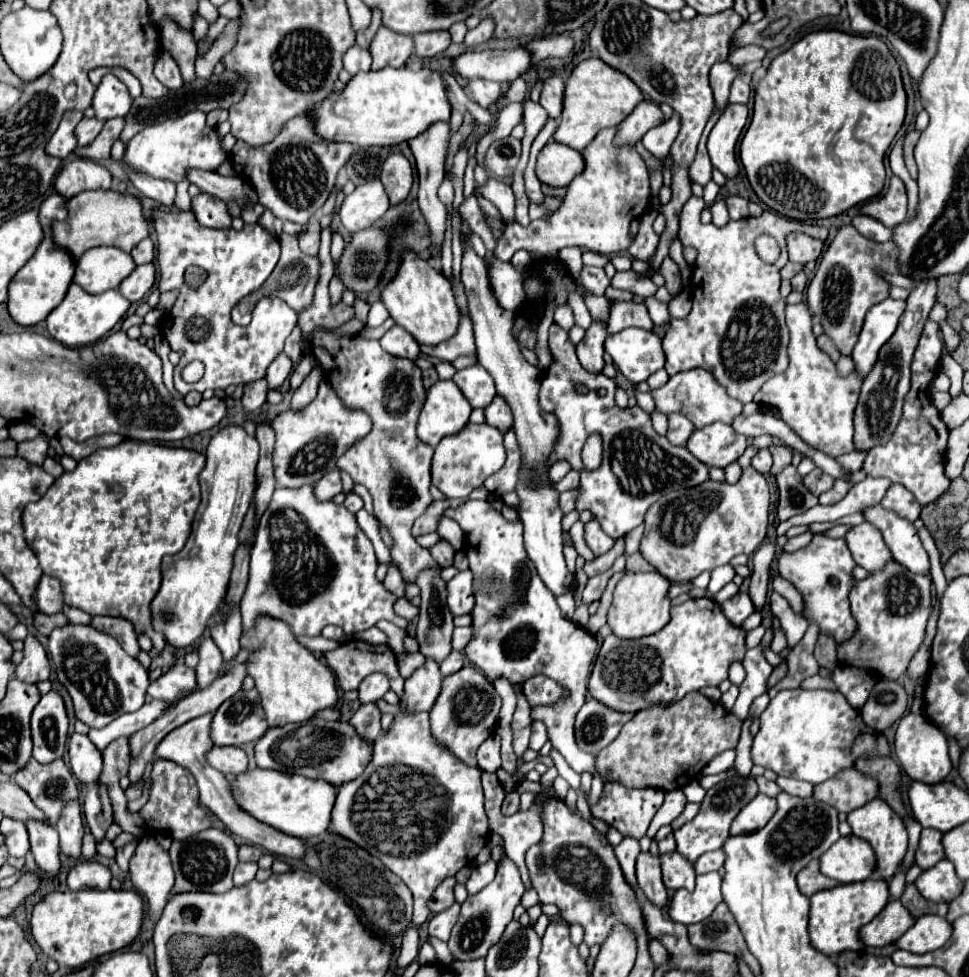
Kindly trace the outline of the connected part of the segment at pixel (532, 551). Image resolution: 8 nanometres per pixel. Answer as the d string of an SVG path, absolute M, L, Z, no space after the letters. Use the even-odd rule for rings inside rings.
M544 475L542 479L542 487L532 491L526 485L518 487L518 497L522 499L522 507L520 507L520 519L524 523L524 545L526 551L530 555L530 559L534 561L540 579L544 581L544 585L554 593L554 595L564 595L570 593L574 589L574 575L568 571L564 555L562 555L562 511L558 507L558 491L554 491L550 487L550 479L548 475Z

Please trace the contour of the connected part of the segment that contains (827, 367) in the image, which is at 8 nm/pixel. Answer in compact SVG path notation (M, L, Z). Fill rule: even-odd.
M806 303L788 305L786 323L790 329L790 347L788 347L790 367L784 373L774 375L770 381L766 381L762 389L756 393L754 401L758 405L776 407L782 419L800 437L804 437L806 443L824 451L826 455L838 457L854 451L852 419L854 419L854 409L858 403L860 385L864 383L864 377L860 377L856 371L852 371L846 377L838 375L836 363L816 343L816 337L812 333L812 323L810 323L810 311Z

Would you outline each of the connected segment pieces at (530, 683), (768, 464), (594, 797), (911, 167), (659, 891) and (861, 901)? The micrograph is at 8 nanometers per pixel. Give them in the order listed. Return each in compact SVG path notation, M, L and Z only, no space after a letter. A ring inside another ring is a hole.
M546 675L530 677L528 681L524 681L522 689L524 689L524 695L526 695L530 707L552 705L552 703L556 703L564 695L562 685L558 685L554 679L546 677Z
M768 449L758 451L758 453L754 455L754 459L752 459L752 467L754 467L756 471L760 471L762 475L768 475L770 469L772 469L772 455L770 455L770 451L768 451Z
M599 776L593 777L590 795L587 801L590 807L596 804L598 802L598 799L600 799L600 795L602 794L603 785L604 783Z
M912 131L912 133L906 133L904 137L904 161L906 161L906 167L910 171L910 175L916 179L916 163L914 163L914 147L916 147L916 141L918 141L920 133L918 131Z
M640 853L636 861L636 877L638 877L638 887L646 893L646 897L652 903L656 903L658 907L664 907L668 903L666 887L662 883L660 857L652 853Z
M878 877L818 891L810 897L810 945L828 957L838 955L842 951L864 951L866 945L860 939L860 927L864 927L864 923L870 923L880 913L880 909L886 907L888 901L888 883Z

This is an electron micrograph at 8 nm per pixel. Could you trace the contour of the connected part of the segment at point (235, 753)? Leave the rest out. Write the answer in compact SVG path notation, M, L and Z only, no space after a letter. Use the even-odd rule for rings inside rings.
M216 747L208 755L208 763L224 775L244 773L248 769L248 757L240 747Z

